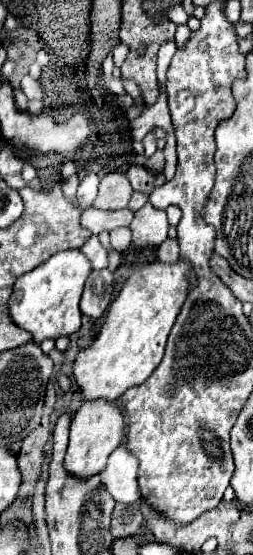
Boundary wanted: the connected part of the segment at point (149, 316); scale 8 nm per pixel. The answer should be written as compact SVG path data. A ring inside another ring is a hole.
M153 261L133 271L117 299L109 305L99 335L89 347L79 351L73 363L73 377L81 389L83 401L115 401L157 369L163 359L169 331L185 301L187 285L191 285L189 265L183 261L175 265Z

